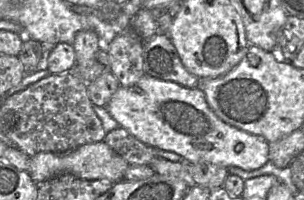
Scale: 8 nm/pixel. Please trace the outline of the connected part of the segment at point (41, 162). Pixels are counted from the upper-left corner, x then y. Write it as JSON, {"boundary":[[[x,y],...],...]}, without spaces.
{"boundary":[[[104,141],[84,144],[71,152],[40,152],[30,158],[30,176],[34,182],[41,182],[60,174],[72,174],[85,180],[110,180],[113,183],[124,179],[130,164]]]}

